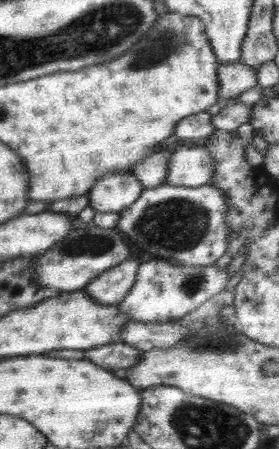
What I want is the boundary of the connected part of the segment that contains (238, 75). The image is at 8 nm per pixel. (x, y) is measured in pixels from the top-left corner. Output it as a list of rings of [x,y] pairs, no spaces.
[[[239,59],[233,64],[220,63],[217,74],[220,89],[218,96],[221,99],[237,98],[244,91],[248,91],[257,84],[257,71]]]

